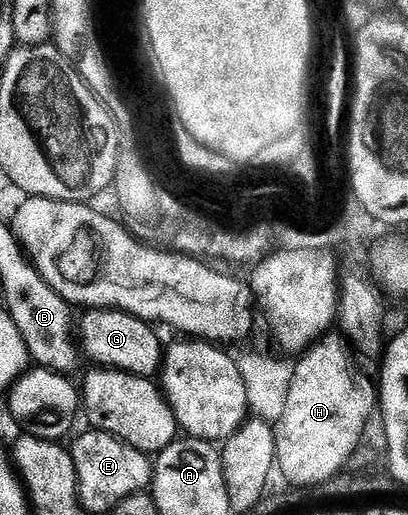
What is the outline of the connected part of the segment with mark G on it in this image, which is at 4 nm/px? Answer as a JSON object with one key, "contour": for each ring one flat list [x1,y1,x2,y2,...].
{"contour":[[90,309,86,314,89,315,79,322,79,342,84,353,89,353,97,361,94,363,98,367,125,370,140,378,153,378,162,369,163,345,150,323,123,310]]}

